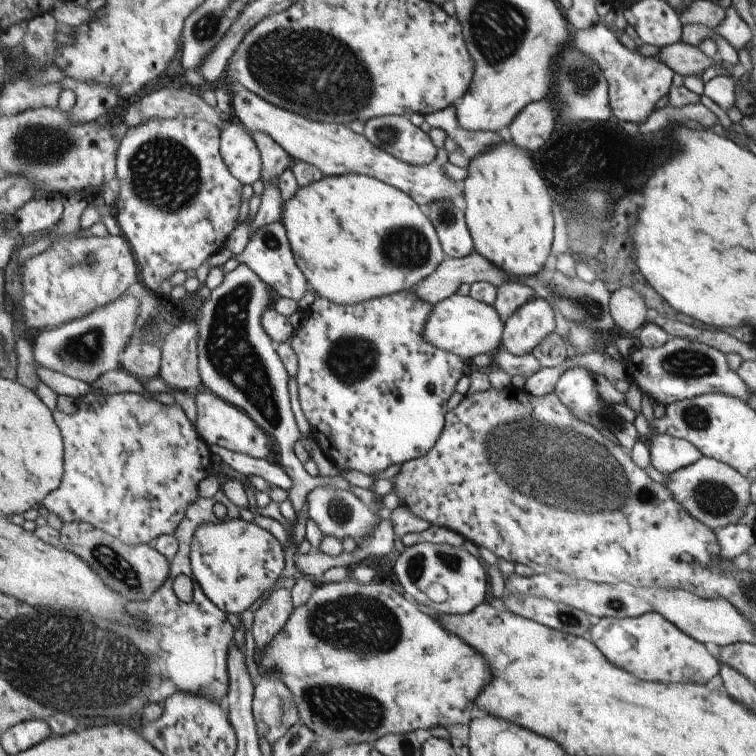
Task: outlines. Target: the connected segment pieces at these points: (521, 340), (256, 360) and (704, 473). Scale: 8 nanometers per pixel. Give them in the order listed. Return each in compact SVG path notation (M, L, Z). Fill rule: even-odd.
M536 297L523 304L506 322L502 347L511 354L531 354L549 334L555 331L555 312L550 302Z
M240 264L225 276L225 282L211 291L202 306L199 319L199 370L203 385L223 397L227 402L243 409L263 430L269 432L276 444L276 461L293 478L290 502L296 512L301 512L305 500L315 488L325 485L348 491L350 484L340 475L333 477L311 476L303 468L296 454L296 444L301 438L297 420L291 410L289 373L278 353L277 345L263 328L263 315L269 306L269 292L261 276L251 266Z
M701 456L693 464L679 468L675 472L666 474L665 488L671 492L673 500L691 516L707 525L712 531L735 523L743 516L743 511L749 504L749 484L739 472L735 472L731 466L722 461L706 456Z

